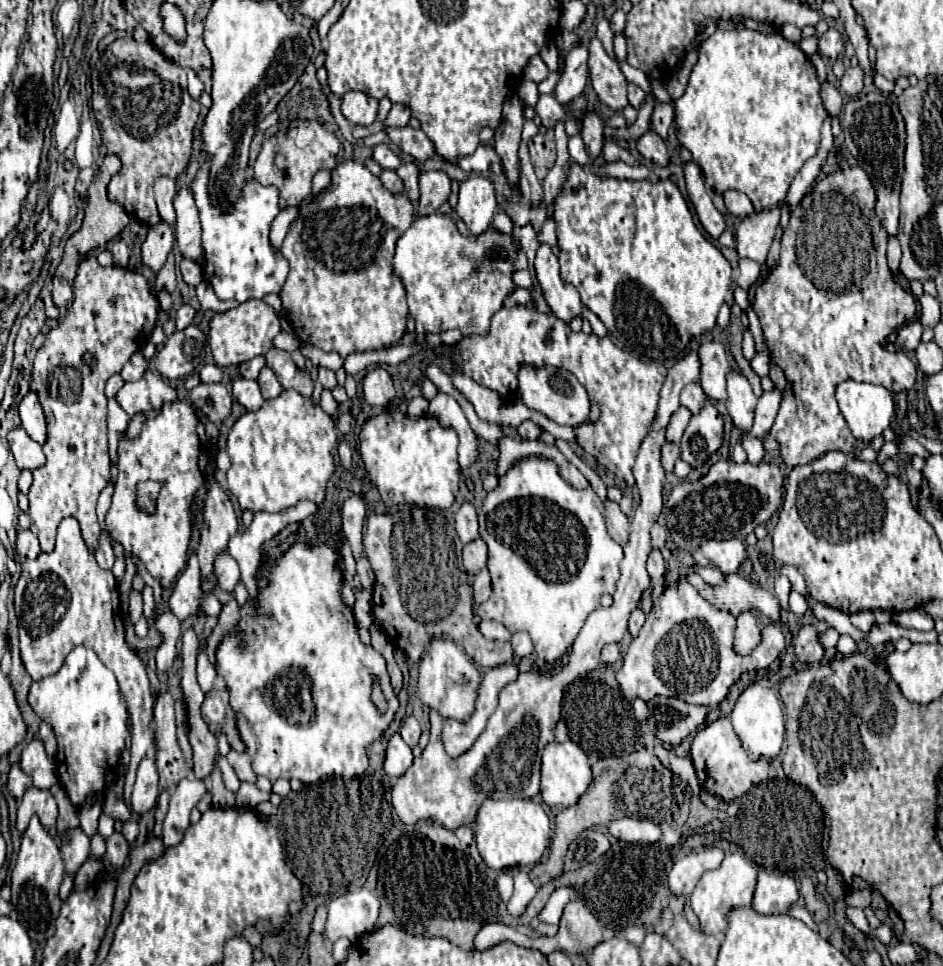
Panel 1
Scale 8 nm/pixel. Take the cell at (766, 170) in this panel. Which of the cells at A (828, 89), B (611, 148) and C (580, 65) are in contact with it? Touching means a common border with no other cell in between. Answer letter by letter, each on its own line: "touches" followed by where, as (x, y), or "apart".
A: touches (823, 101)
B: apart
C: apart

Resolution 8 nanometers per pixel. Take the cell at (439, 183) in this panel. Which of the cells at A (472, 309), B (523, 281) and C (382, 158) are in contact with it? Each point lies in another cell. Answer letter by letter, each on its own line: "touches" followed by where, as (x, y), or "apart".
A: touches (426, 214)
B: apart
C: apart

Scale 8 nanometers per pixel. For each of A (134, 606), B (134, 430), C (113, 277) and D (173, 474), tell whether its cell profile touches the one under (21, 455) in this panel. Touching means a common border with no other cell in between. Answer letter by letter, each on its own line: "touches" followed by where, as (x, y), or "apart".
A: apart
B: apart
C: touches (45, 459)
D: apart

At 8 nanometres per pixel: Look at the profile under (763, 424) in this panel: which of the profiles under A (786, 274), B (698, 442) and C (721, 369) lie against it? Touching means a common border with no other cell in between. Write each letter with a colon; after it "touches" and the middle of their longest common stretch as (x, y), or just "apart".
A: touches (776, 414)
B: apart
C: apart

